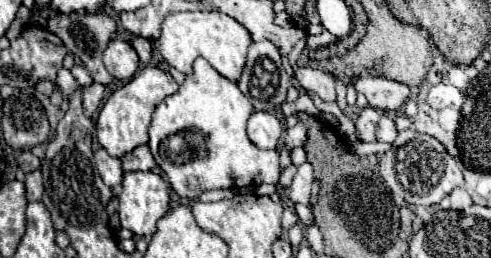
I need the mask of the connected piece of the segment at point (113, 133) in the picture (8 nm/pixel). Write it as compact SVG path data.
M145 66L143 70L137 72L137 76L127 82L125 86L121 86L119 90L115 90L107 102L103 104L95 128L97 128L97 140L99 144L113 156L113 158L121 158L123 162L123 170L125 172L133 172L133 170L153 170L157 164L149 152L147 146L147 130L151 126L151 116L155 106L165 100L167 94L175 94L177 90L177 82L171 78L171 74L167 76L163 70L153 68L153 66Z

